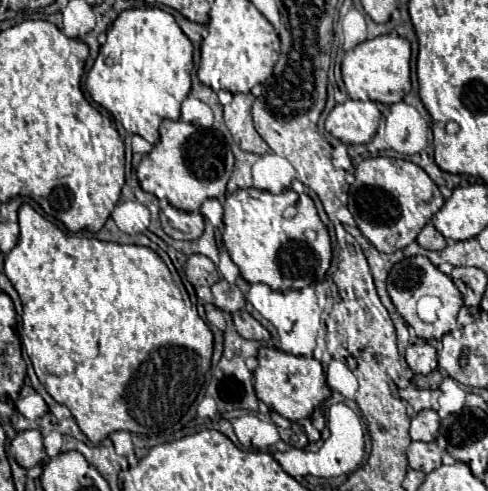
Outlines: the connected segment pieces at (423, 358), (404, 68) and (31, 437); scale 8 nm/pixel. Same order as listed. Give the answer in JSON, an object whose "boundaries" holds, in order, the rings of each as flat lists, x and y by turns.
{"boundaries":[[[410,344,406,348,406,362,416,374,430,374,438,366,436,348,430,344]],[[376,36,348,50,342,60,342,78,352,100,374,100,382,104,400,102,410,90,410,42,400,36]],[[38,430,18,432,10,444,10,450,22,468,32,468,36,464,42,464,46,458,42,434]]]}

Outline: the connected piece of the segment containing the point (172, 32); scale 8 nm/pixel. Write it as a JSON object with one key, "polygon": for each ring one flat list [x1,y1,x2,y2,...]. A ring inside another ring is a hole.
{"polygon":[[148,6,144,10,140,8,124,10,114,20,106,36,108,36,106,44,100,48,100,54,86,76,86,90,96,104,106,108,114,116,114,120,126,128,126,132,138,134,150,144,156,144,160,122,164,118,168,120,180,118,180,104,188,96,192,84,190,74,194,68,194,60,192,60,194,46,178,26,174,16,156,6]]}

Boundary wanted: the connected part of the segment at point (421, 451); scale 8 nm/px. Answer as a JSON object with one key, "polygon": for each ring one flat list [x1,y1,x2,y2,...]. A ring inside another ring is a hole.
{"polygon":[[412,442,408,446,408,464,414,470,422,470,424,474,442,466,440,456,442,452,434,442]]}

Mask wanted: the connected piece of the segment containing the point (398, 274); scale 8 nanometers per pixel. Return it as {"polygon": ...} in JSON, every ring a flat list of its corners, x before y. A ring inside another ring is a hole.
{"polygon":[[410,256,394,264,386,280,386,290,398,314,424,340,432,340,432,338,441,340,444,335,450,333,457,323,458,312,464,304,462,294,450,280,450,276,442,274,426,256],[416,302,418,316,416,316]]}

